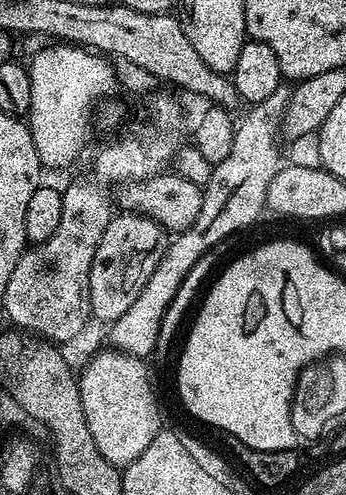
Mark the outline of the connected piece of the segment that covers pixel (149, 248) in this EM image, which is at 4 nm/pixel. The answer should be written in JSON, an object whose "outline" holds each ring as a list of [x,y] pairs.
{"outline":[[[123,211],[111,215],[108,226],[104,230],[104,238],[100,238],[100,246],[96,246],[96,258],[92,258],[92,274],[90,275],[90,311],[93,319],[113,322],[140,298],[147,278],[156,270],[164,248],[163,229],[158,223],[137,212]]]}

